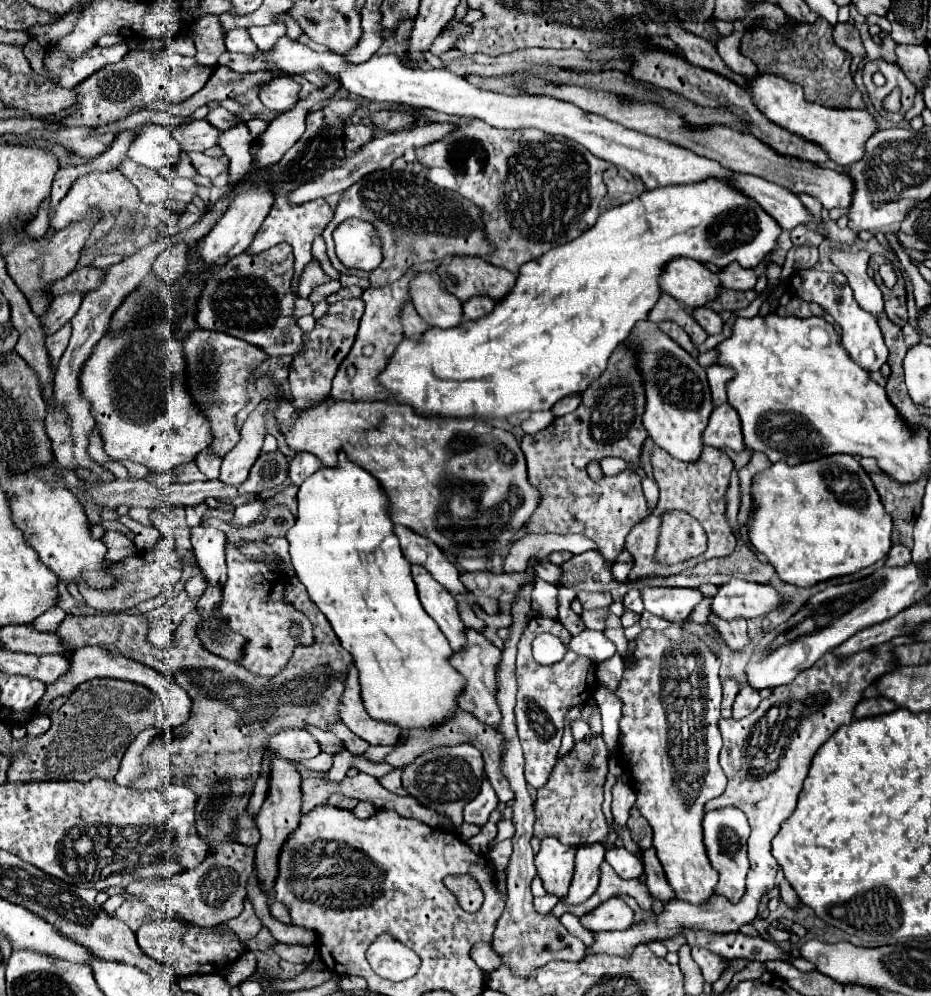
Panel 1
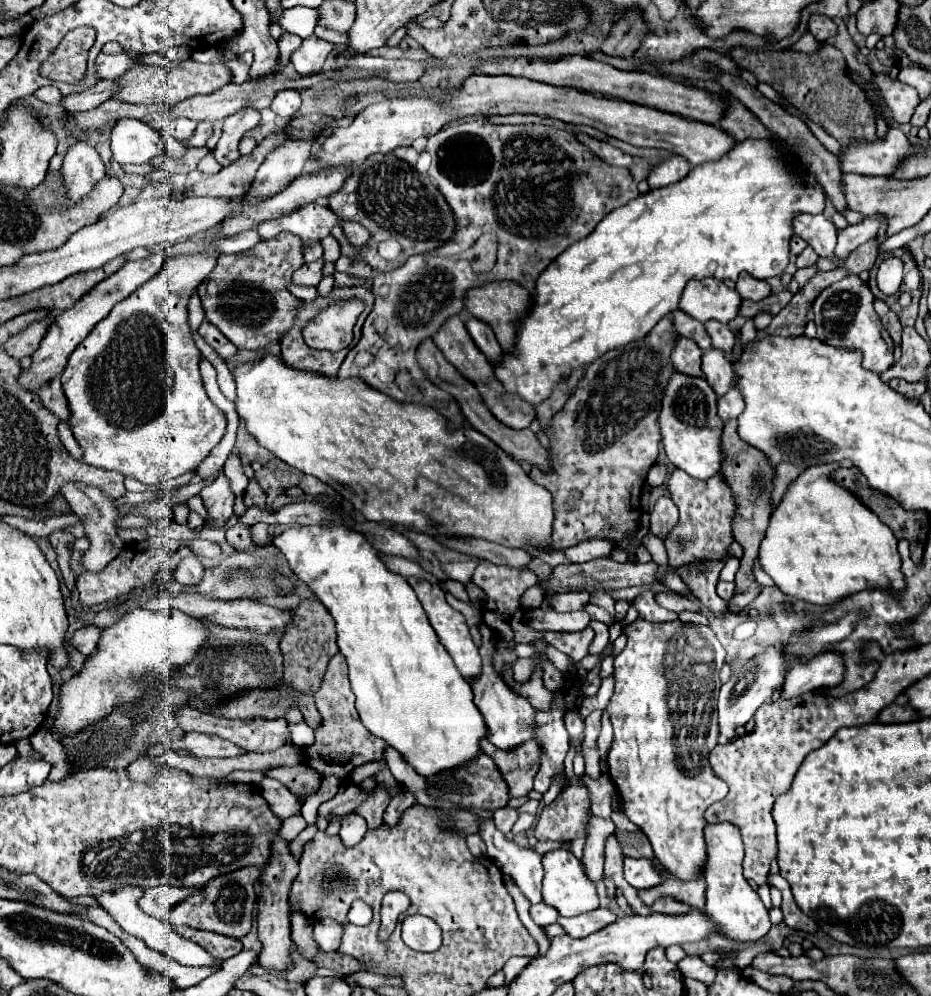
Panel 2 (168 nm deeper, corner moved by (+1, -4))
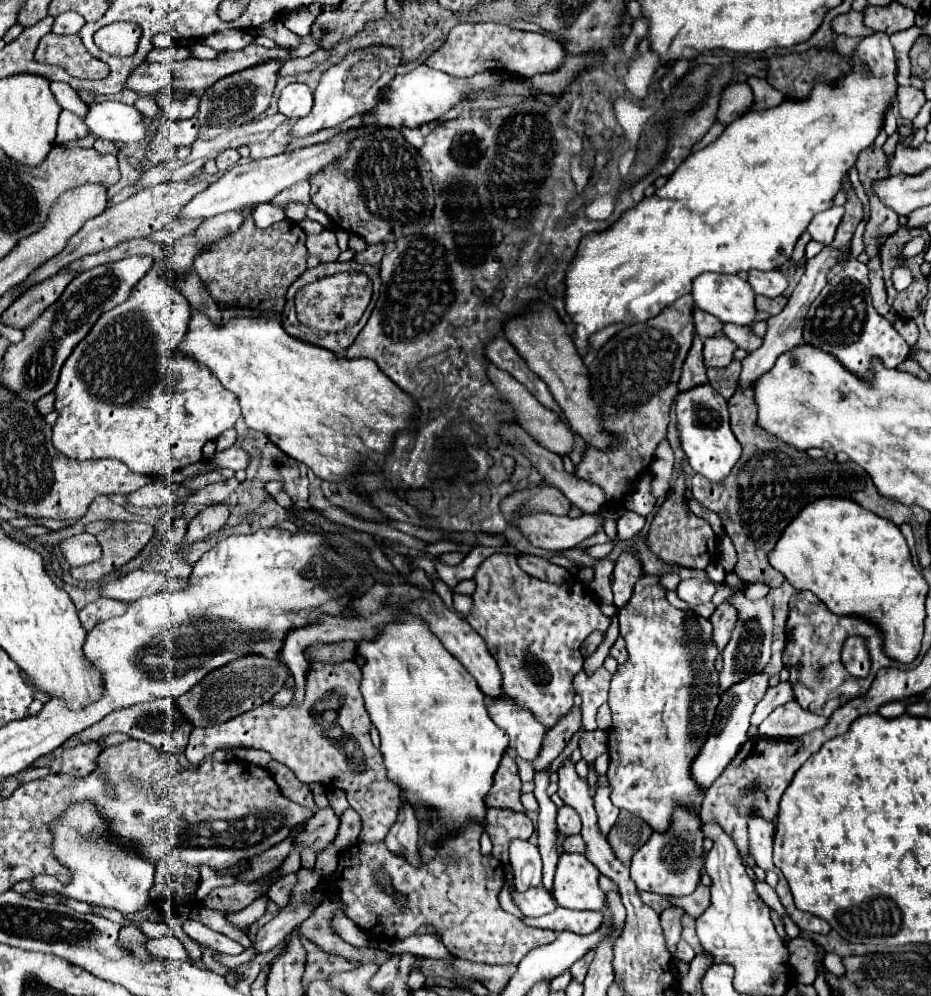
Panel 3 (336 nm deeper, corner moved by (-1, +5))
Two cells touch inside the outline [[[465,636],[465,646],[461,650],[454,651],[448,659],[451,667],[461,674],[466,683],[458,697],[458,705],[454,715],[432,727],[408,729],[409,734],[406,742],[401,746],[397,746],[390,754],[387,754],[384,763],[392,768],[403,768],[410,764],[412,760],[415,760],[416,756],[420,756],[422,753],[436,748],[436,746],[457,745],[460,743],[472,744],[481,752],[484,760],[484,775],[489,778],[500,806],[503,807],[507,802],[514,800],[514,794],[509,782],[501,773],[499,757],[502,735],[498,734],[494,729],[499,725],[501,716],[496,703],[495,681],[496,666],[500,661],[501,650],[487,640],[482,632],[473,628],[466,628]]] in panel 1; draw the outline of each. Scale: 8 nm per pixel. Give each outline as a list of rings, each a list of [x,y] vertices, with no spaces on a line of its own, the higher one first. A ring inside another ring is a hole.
[[[466,628],[466,644],[461,650],[456,650],[449,657],[451,667],[465,680],[465,686],[458,697],[458,705],[462,710],[470,712],[486,726],[497,727],[500,722],[500,711],[496,703],[496,666],[499,664],[501,650],[492,644],[478,630]]]
[[[459,705],[456,706],[454,715],[438,725],[434,725],[428,728],[408,729],[409,734],[406,742],[397,746],[390,754],[387,754],[384,759],[386,765],[390,765],[392,768],[403,768],[410,764],[412,760],[415,760],[416,756],[420,756],[428,750],[436,748],[436,746],[445,745],[457,745],[460,743],[472,744],[473,747],[477,748],[484,760],[484,775],[489,778],[490,784],[493,785],[495,795],[499,800],[500,806],[503,807],[507,802],[514,800],[514,794],[509,785],[509,782],[502,776],[501,767],[499,763],[502,735],[498,734],[494,727],[486,726],[485,724],[479,722],[473,714],[462,710]]]

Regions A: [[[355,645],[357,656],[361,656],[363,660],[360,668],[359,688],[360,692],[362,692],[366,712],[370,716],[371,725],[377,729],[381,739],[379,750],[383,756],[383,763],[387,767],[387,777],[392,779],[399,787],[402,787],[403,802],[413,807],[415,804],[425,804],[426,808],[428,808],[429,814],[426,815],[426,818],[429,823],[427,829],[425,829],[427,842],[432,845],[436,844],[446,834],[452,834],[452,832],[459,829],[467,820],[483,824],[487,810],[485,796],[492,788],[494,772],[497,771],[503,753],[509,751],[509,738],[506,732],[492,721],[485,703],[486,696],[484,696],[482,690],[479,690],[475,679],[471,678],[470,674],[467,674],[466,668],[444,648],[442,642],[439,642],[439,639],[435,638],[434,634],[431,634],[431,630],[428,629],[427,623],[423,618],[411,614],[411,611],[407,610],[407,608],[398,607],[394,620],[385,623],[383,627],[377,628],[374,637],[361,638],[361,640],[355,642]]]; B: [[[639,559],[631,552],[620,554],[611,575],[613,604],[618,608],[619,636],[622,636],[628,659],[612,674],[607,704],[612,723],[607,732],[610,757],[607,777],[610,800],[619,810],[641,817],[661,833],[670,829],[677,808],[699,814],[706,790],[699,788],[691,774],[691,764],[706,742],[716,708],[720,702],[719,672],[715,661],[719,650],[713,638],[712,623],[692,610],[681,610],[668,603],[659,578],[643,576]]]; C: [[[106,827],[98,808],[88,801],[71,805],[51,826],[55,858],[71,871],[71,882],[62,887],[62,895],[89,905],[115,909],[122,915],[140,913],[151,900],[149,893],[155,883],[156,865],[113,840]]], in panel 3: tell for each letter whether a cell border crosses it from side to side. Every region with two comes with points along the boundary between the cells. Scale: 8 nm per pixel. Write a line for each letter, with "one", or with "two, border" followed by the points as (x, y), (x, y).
A: one
B: two, border (643, 576), (635, 583), (627, 602), (618, 609)
C: one

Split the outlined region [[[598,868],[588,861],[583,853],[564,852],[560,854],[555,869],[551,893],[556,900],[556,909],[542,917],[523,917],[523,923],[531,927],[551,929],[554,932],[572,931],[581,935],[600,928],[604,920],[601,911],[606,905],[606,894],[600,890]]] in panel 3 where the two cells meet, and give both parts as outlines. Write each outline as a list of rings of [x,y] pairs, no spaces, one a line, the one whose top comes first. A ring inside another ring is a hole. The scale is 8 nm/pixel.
[[[583,853],[560,854],[551,893],[559,907],[572,910],[600,911],[606,894],[600,890],[598,868]]]
[[[559,906],[542,917],[523,917],[523,923],[531,927],[551,929],[554,932],[572,931],[581,935],[596,931],[603,920],[604,914],[601,910],[572,910]]]

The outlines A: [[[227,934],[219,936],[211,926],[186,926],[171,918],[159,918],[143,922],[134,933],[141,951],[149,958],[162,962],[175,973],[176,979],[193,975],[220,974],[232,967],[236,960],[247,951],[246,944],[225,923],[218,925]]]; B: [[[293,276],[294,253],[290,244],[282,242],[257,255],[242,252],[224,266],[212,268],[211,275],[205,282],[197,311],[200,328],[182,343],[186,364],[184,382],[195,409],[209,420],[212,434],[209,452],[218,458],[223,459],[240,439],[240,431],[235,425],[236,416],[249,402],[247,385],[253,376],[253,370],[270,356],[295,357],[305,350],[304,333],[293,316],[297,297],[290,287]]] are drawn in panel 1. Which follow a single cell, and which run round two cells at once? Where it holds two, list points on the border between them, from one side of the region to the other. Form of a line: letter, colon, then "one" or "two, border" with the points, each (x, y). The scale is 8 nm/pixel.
A: one
B: two, border (200, 327), (212, 331), (223, 331), (254, 343), (269, 356)

